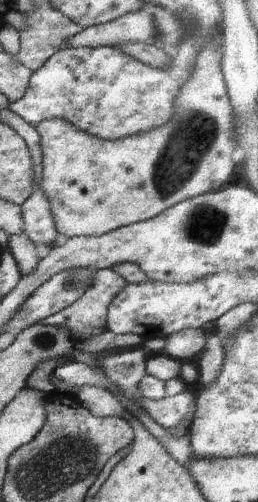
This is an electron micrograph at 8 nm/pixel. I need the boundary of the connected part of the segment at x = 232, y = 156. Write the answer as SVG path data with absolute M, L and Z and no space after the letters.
M222 33L220 36L214 36L214 40L210 40L199 51L199 56L194 63L194 69L192 75L189 75L188 81L183 85L180 90L179 96L176 98L175 103L175 115L171 117L171 120L162 128L156 128L151 132L138 134L135 136L128 136L118 140L101 140L100 138L90 136L89 133L81 132L77 127L69 124L64 120L44 120L41 121L35 128L39 133L41 141L41 150L43 153L43 160L41 163L41 188L49 201L49 208L53 215L54 225L57 229L58 237L64 239L73 238L76 236L101 236L108 233L110 230L115 230L130 224L138 222L148 221L159 213L162 213L165 209L176 205L178 202L183 202L193 197L205 194L206 192L213 192L220 189L226 181L232 181L232 171L234 171L234 165L237 161L237 153L235 152L235 145L231 138L233 123L232 123L232 111L229 104L229 97L226 93L223 73L220 67L221 64L221 45L222 45Z

